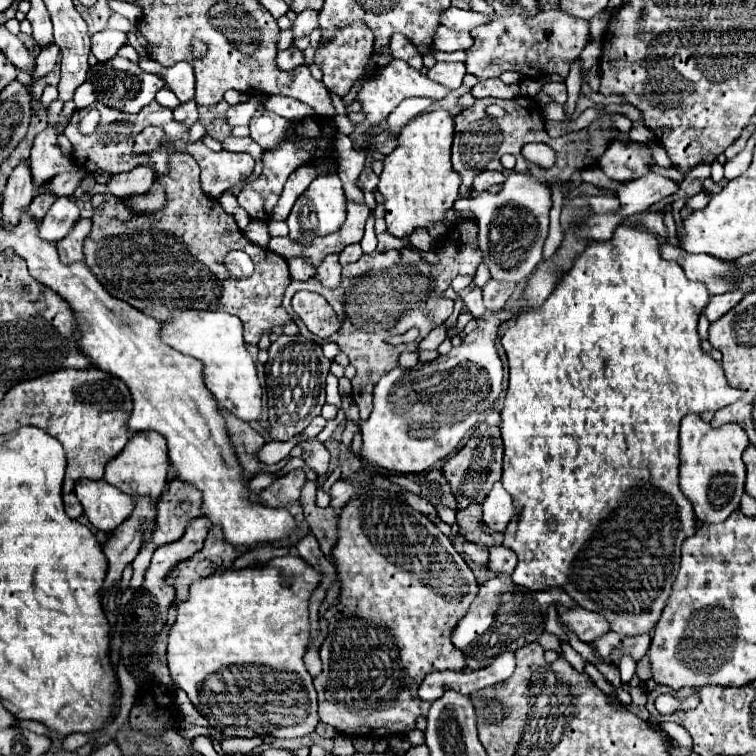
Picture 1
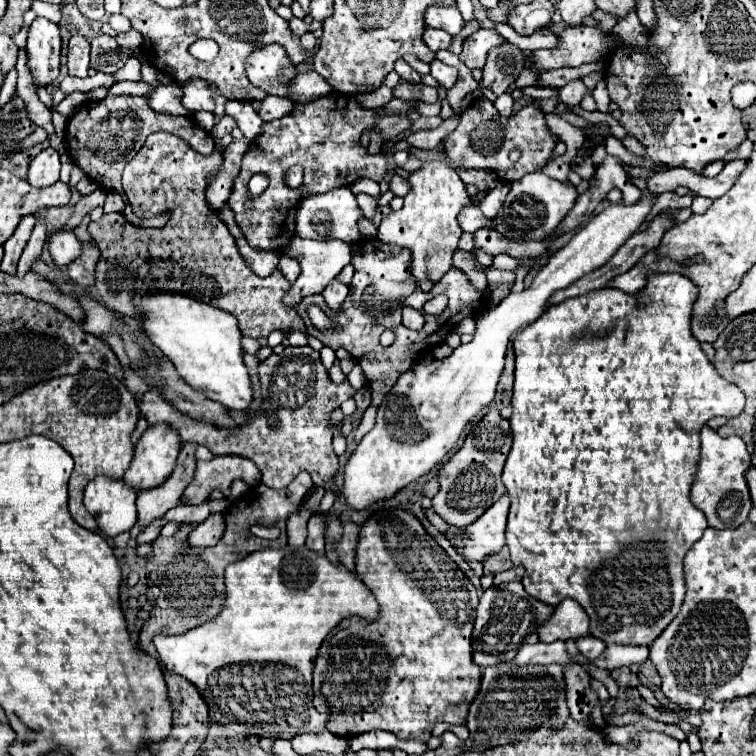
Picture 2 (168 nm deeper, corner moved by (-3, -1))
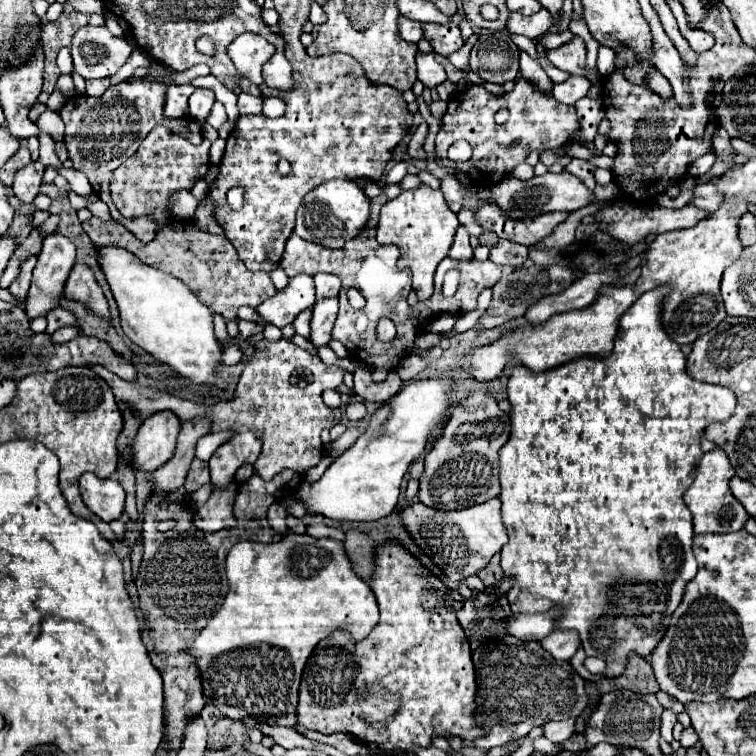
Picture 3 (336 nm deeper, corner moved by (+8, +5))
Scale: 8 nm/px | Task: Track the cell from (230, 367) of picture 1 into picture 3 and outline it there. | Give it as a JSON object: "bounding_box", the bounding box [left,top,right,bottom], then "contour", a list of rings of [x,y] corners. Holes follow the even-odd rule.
{"bounding_box":[99,247,221,385],"contour":[[[105,247],[105,251],[99,251],[99,263],[105,271],[107,283],[117,301],[121,313],[121,327],[125,335],[135,345],[145,349],[151,357],[155,357],[159,363],[171,367],[177,375],[193,383],[209,383],[209,385],[215,383],[217,367],[221,365],[221,343],[213,333],[213,311],[201,299],[197,299],[197,295],[193,295],[193,291],[185,283],[181,283],[179,279],[175,279],[165,271],[141,263],[135,255],[131,255],[125,249]]]}

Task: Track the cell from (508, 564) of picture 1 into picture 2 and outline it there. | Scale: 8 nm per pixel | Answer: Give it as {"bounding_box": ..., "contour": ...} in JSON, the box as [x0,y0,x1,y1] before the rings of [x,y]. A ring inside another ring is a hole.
{"bounding_box":[494,567,524,585],"contour":[[[512,567],[500,575],[494,575],[494,585],[500,585],[500,583],[510,583],[510,581],[520,581],[524,577],[524,569],[522,567]]]}

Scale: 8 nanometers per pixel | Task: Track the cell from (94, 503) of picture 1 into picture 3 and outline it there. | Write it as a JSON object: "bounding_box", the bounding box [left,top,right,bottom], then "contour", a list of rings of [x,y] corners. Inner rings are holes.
{"bounding_box":[81,473,125,521],"contour":[[[95,473],[81,475],[81,497],[103,521],[115,521],[125,507],[125,491],[117,479],[101,479]]]}

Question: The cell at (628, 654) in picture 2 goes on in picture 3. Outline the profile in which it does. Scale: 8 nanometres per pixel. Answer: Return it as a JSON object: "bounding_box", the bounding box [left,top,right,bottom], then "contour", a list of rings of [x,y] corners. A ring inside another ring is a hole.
{"bounding_box":[583,657,605,675],"contour":[[[585,657],[585,661],[583,661],[583,665],[589,669],[589,673],[593,673],[593,675],[601,675],[603,671],[605,671],[605,661],[603,659],[599,659],[599,657]]]}

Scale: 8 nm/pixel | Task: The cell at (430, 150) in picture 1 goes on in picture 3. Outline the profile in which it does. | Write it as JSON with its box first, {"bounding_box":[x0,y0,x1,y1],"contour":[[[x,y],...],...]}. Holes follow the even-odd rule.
{"bounding_box":[377,183,459,299],"contour":[[[421,183],[417,189],[403,191],[397,199],[383,205],[377,221],[377,241],[381,245],[395,243],[401,249],[401,267],[411,267],[413,289],[419,299],[429,299],[433,293],[433,275],[441,259],[447,257],[453,243],[453,235],[459,227],[457,215],[447,207],[439,189]]]}

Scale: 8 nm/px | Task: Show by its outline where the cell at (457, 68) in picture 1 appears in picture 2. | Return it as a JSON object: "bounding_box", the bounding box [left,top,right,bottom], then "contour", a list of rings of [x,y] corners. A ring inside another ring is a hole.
{"bounding_box":[430,59,458,89],"contour":[[[434,59],[434,61],[430,63],[430,67],[432,67],[432,77],[434,77],[442,87],[450,89],[450,87],[456,83],[456,79],[458,79],[458,71],[456,71],[454,67],[444,65],[444,63],[438,61],[438,59]]]}

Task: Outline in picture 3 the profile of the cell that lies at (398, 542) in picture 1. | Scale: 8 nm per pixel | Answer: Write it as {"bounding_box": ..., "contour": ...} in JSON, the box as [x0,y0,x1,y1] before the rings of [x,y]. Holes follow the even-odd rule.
{"bounding_box":[299,541,483,753],"contour":[[[385,541],[377,545],[373,557],[375,569],[369,579],[369,587],[375,593],[381,619],[377,627],[363,639],[353,643],[351,633],[333,631],[325,641],[321,641],[311,659],[303,669],[301,689],[299,689],[299,723],[307,729],[321,731],[325,735],[331,733],[347,733],[359,739],[365,745],[379,747],[383,753],[409,753],[413,745],[429,747],[431,737],[439,735],[459,735],[463,745],[471,747],[475,737],[483,735],[483,729],[475,725],[475,671],[471,663],[469,641],[457,621],[457,611],[463,607],[461,601],[451,597],[451,589],[433,575],[427,567],[421,565],[417,557],[413,557],[399,541]],[[369,695],[381,695],[399,705],[399,709],[381,725],[373,725],[363,721],[359,711],[359,701]]]}

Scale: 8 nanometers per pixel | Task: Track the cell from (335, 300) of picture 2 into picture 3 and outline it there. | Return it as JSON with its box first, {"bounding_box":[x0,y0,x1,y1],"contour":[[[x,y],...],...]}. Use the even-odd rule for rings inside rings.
{"bounding_box":[311,297,339,347],"contour":[[[323,297],[313,305],[311,343],[315,347],[323,347],[331,341],[331,329],[337,317],[337,309],[339,309],[337,297]]]}

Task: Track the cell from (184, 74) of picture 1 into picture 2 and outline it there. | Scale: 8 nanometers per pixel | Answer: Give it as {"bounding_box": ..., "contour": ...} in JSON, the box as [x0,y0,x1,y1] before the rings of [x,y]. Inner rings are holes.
{"bounding_box":[182,79,214,113],"contour":[[[196,79],[188,85],[182,87],[184,97],[182,97],[182,105],[190,111],[208,111],[214,113],[214,93],[210,89],[210,85],[202,79]]]}

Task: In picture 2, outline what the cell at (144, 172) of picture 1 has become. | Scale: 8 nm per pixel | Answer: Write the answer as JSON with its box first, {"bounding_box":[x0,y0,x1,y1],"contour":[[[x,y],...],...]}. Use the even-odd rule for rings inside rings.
{"bounding_box":[60,187,106,229],"contour":[[[98,187],[92,195],[82,197],[82,199],[76,203],[76,207],[74,207],[72,217],[70,217],[60,229],[74,229],[74,227],[84,219],[84,215],[86,215],[90,209],[94,209],[94,207],[102,207],[104,199],[106,199],[106,191],[102,191],[100,187]]]}

